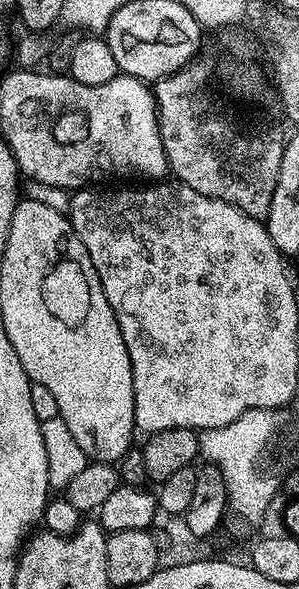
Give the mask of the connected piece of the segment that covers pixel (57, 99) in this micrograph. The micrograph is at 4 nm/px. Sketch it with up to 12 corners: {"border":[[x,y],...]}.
{"border":[[25,76],[30,181],[170,171],[146,81]]}

